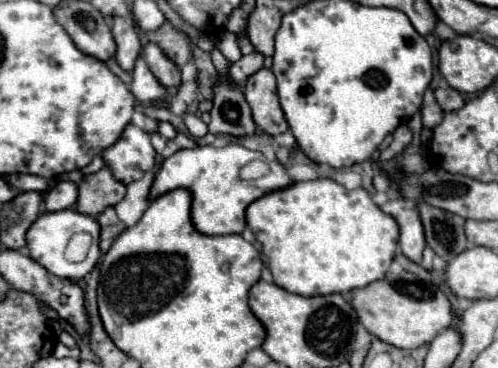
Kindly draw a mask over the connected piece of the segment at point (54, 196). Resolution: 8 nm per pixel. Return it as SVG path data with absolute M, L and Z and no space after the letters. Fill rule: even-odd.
M58 181L56 187L52 187L46 193L46 211L62 211L68 207L74 207L78 199L78 187L70 181Z

